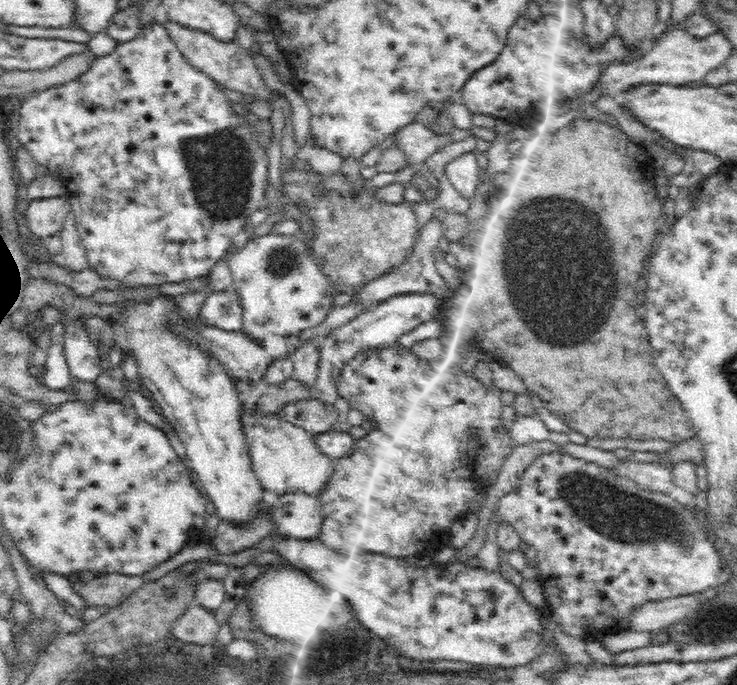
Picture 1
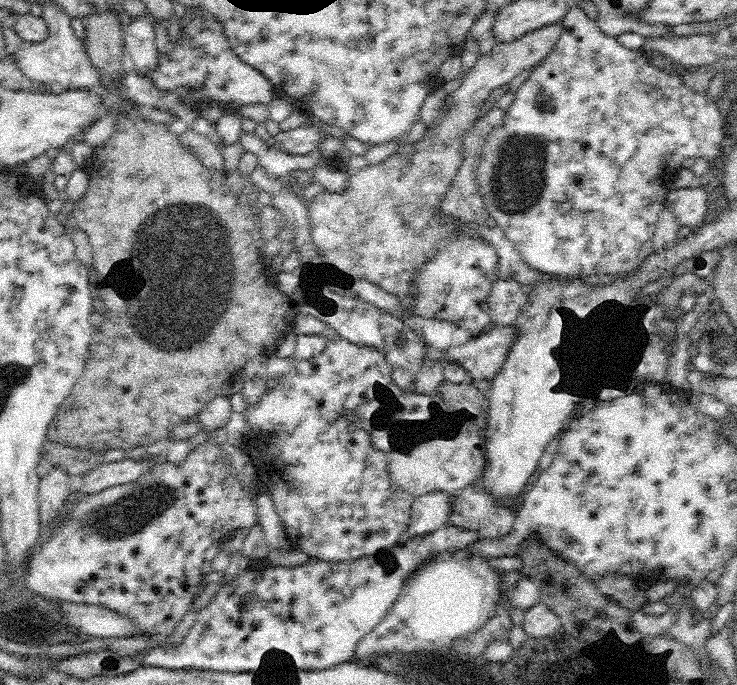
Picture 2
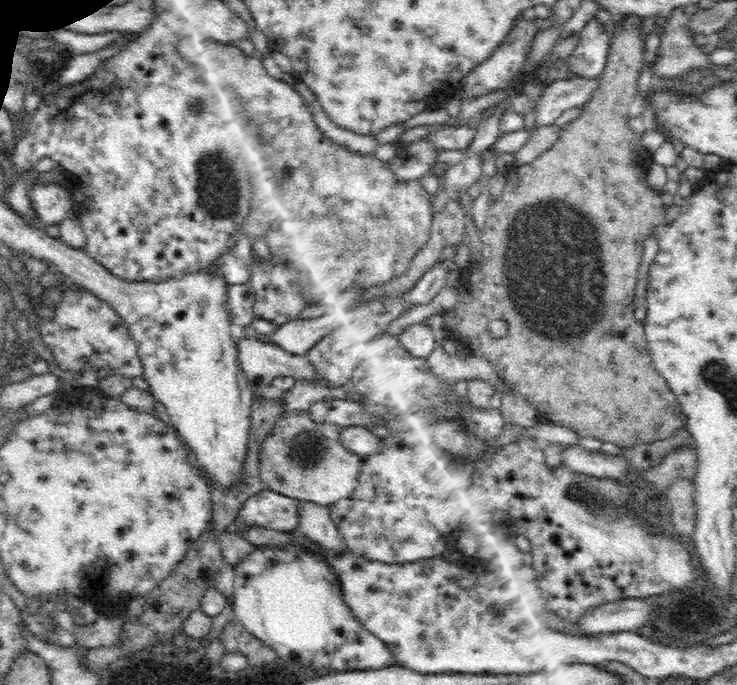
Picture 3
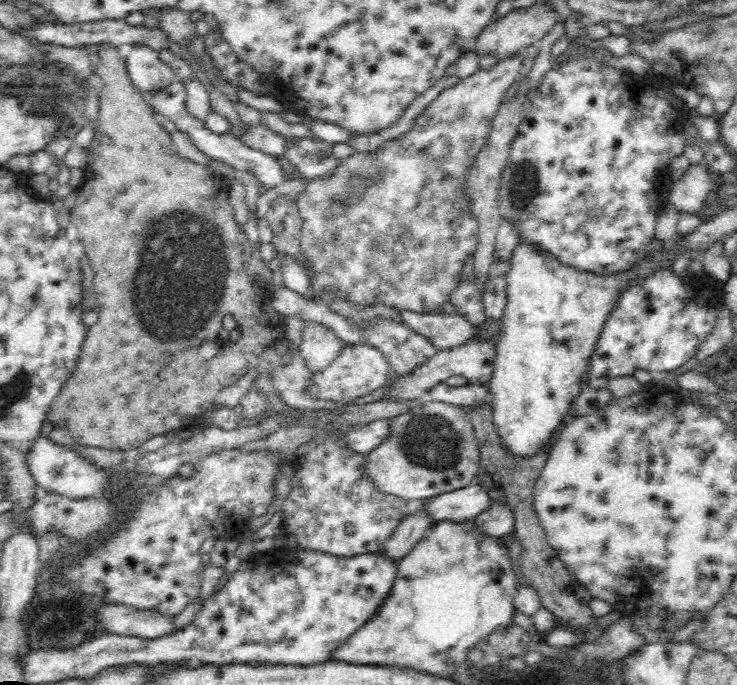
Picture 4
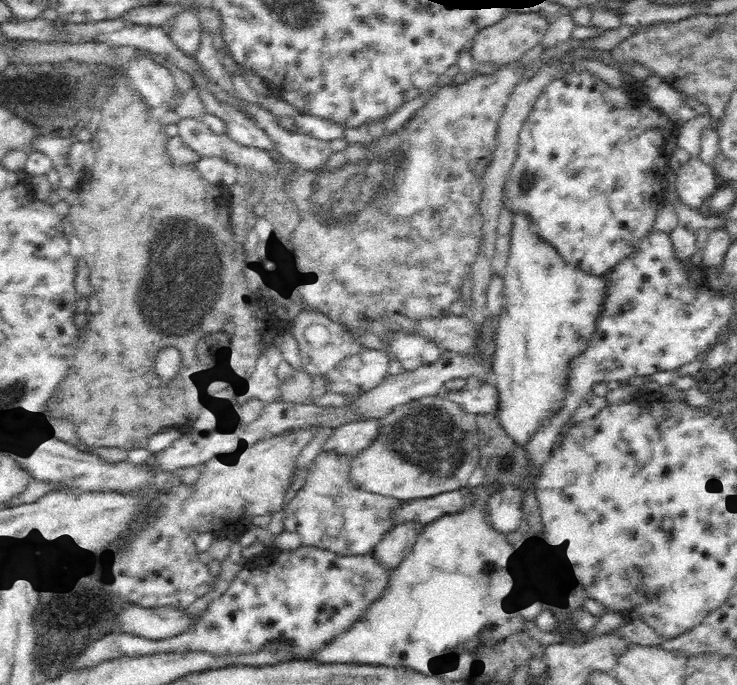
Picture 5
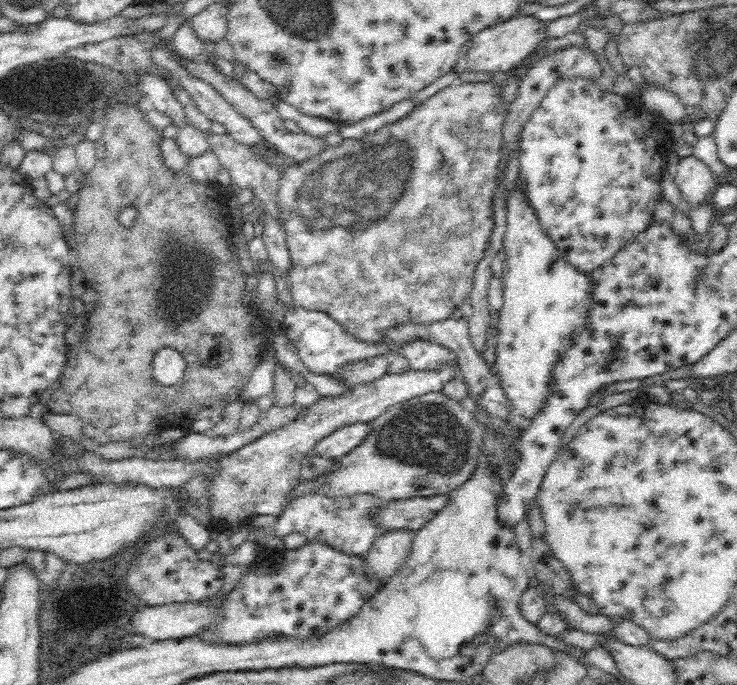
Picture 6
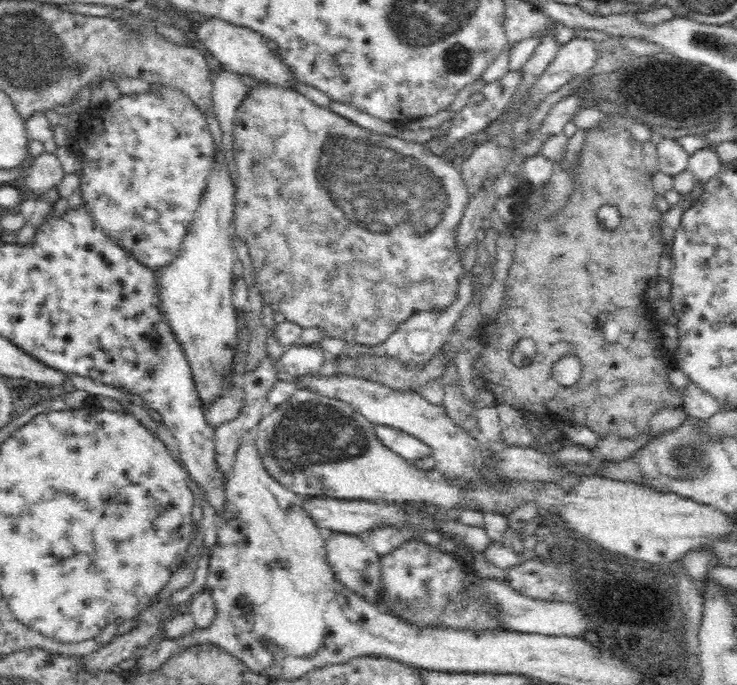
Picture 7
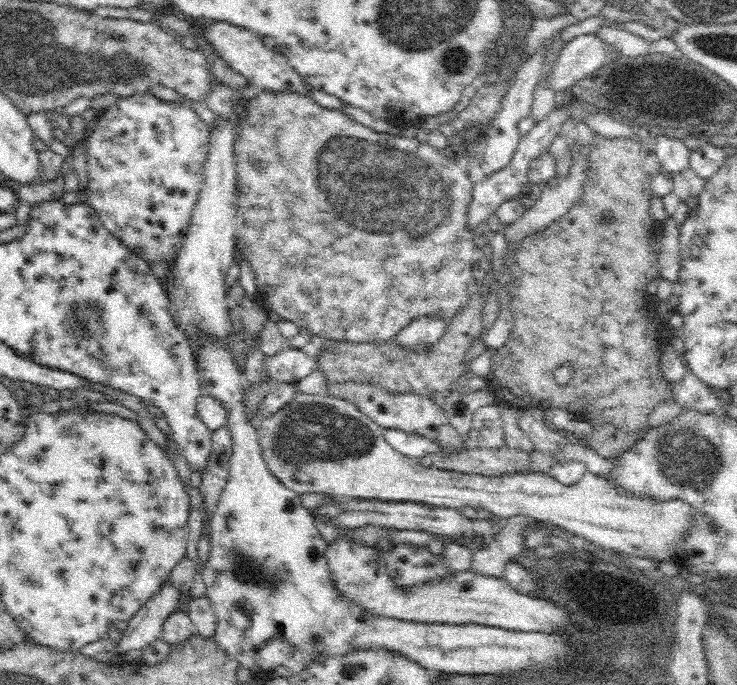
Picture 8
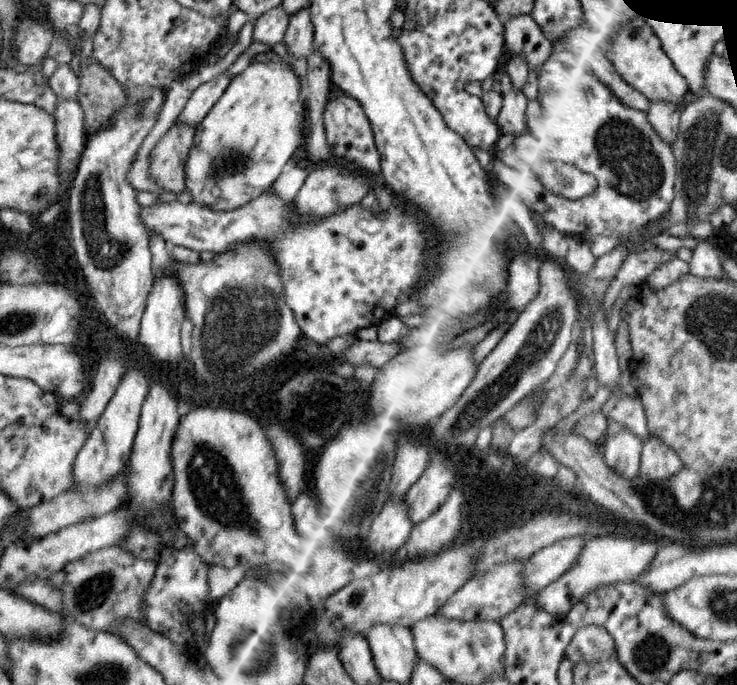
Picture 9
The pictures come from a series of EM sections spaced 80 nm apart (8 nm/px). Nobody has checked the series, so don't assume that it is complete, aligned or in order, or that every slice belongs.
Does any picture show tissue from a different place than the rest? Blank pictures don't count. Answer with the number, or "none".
9

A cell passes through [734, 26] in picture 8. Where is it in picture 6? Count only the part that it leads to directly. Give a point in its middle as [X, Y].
[2, 53]

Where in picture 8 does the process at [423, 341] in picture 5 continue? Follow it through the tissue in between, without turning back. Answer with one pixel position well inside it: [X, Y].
[291, 364]

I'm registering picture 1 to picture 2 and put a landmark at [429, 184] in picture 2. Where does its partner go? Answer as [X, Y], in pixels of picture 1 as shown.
[305, 190]

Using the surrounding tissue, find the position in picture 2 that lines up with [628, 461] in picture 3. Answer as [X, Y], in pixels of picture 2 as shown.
[105, 466]

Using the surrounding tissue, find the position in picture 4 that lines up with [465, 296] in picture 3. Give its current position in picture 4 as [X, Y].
[268, 301]

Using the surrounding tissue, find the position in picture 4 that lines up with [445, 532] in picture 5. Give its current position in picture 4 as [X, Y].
[445, 532]

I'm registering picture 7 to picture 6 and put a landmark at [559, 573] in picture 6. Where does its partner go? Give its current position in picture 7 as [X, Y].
[177, 573]

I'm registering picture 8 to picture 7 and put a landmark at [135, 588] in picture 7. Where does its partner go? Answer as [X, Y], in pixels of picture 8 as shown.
[135, 588]

